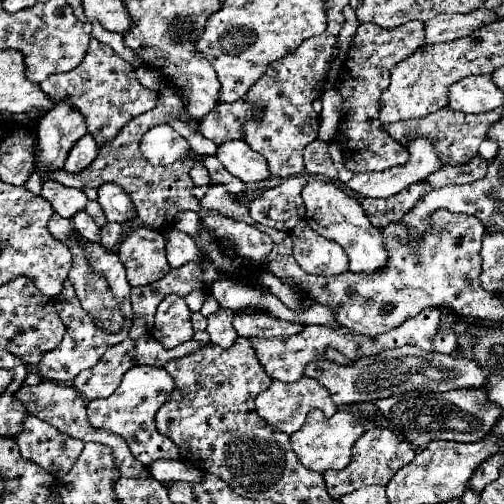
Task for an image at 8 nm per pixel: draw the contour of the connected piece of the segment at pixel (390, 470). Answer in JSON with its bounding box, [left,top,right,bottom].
[324,429,416,499]

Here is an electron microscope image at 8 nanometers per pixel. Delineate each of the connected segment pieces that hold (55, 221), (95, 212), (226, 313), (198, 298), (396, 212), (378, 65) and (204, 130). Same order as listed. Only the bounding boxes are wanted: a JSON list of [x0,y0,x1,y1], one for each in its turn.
[[48,215,74,241],[86,201,106,227],[208,309,238,347],[184,291,206,311],[362,181,430,227],[338,21,426,173],[200,99,260,145]]

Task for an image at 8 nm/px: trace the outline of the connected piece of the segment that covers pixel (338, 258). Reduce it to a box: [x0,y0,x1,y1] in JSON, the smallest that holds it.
[290,219,348,275]

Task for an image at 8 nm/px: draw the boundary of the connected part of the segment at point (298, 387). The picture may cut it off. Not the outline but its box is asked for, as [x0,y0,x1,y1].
[256,377,336,435]

